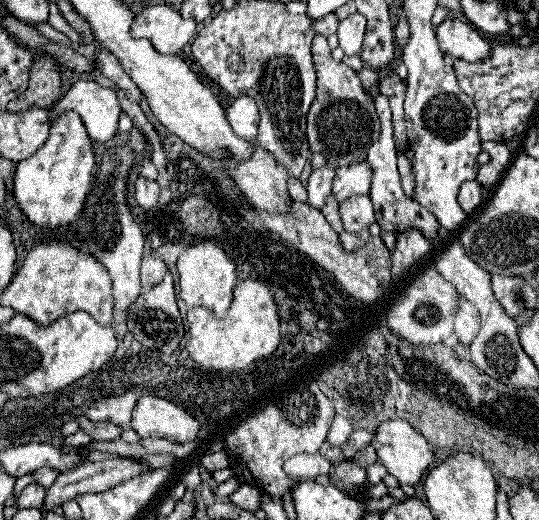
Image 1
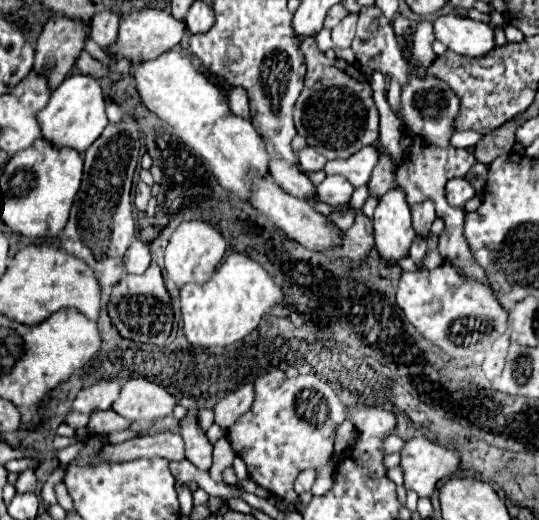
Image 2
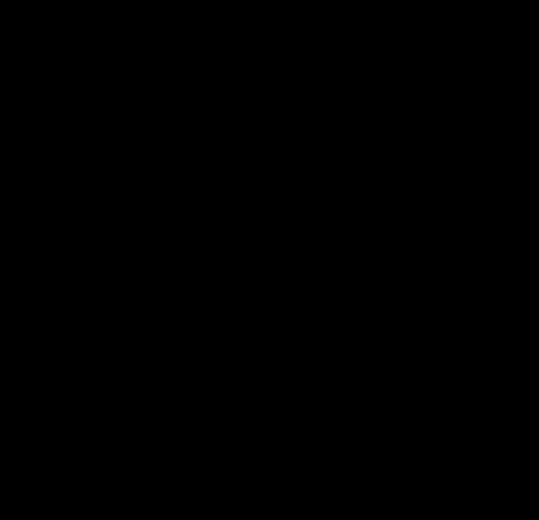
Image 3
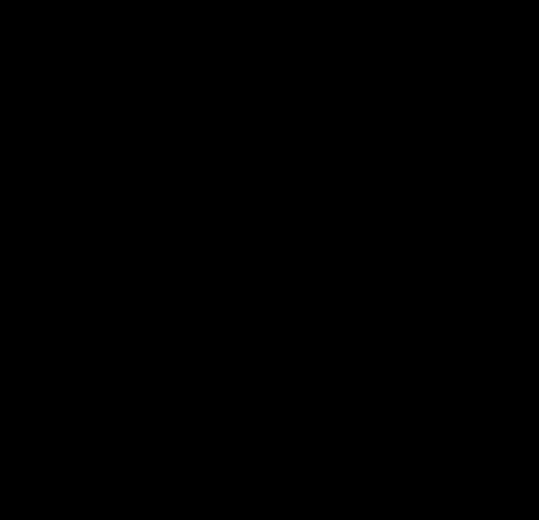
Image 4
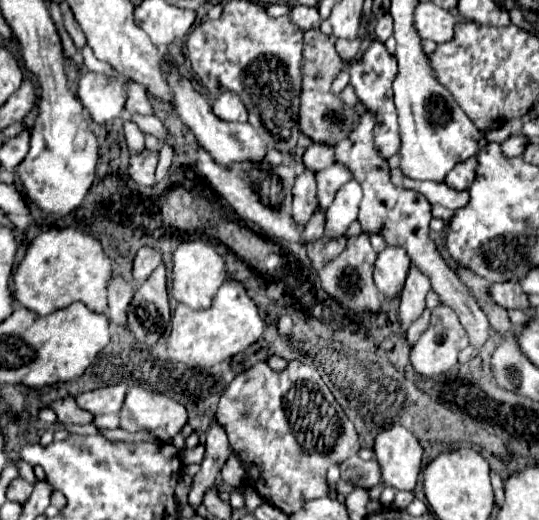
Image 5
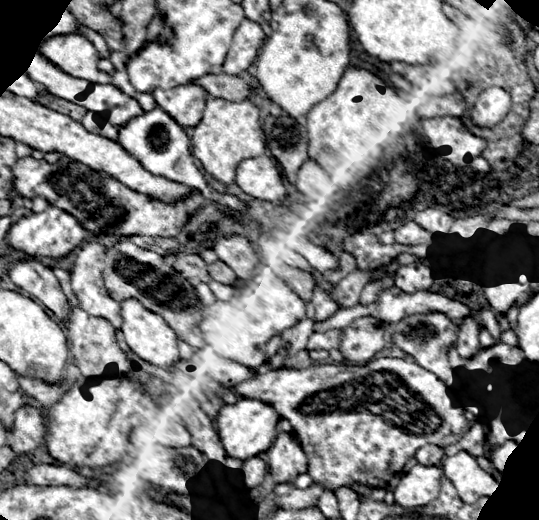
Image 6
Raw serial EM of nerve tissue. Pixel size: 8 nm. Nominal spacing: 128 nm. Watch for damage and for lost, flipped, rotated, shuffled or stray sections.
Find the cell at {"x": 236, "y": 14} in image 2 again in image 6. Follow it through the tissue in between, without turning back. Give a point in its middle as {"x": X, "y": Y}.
{"x": 426, "y": 337}

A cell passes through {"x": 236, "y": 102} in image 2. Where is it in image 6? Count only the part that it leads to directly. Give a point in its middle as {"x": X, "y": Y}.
{"x": 414, "y": 277}

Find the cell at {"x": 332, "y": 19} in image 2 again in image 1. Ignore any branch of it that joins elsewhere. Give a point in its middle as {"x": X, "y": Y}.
{"x": 328, "y": 26}

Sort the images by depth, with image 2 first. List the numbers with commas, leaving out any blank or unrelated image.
2, 1, 5, 6

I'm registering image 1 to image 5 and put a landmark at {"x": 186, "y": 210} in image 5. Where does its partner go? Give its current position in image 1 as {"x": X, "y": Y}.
{"x": 199, "y": 222}

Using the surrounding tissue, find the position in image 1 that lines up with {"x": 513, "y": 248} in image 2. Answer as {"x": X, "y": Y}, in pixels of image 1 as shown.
{"x": 499, "y": 235}

